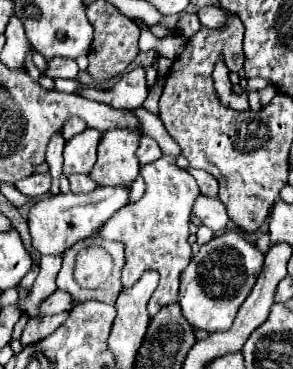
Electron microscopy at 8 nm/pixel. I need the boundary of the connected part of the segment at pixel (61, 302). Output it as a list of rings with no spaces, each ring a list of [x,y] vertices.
[[[56,290],[50,294],[42,304],[40,304],[40,314],[60,314],[72,310],[72,296],[66,294],[64,290]]]

